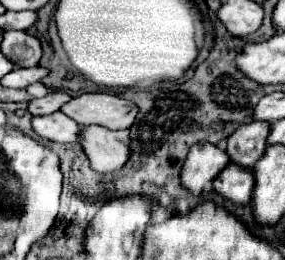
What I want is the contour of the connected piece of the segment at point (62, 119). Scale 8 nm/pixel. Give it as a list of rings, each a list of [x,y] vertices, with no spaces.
[[[55,112],[49,116],[33,118],[33,130],[45,140],[73,144],[79,142],[79,134],[83,128],[75,120],[67,118],[63,112]]]

